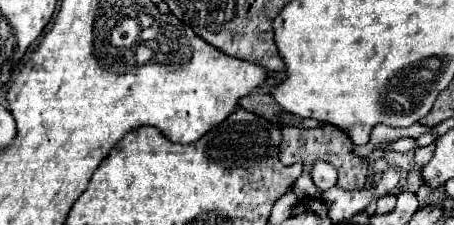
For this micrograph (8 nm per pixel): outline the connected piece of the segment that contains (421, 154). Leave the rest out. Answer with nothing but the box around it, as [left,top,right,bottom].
[415,144,435,166]

